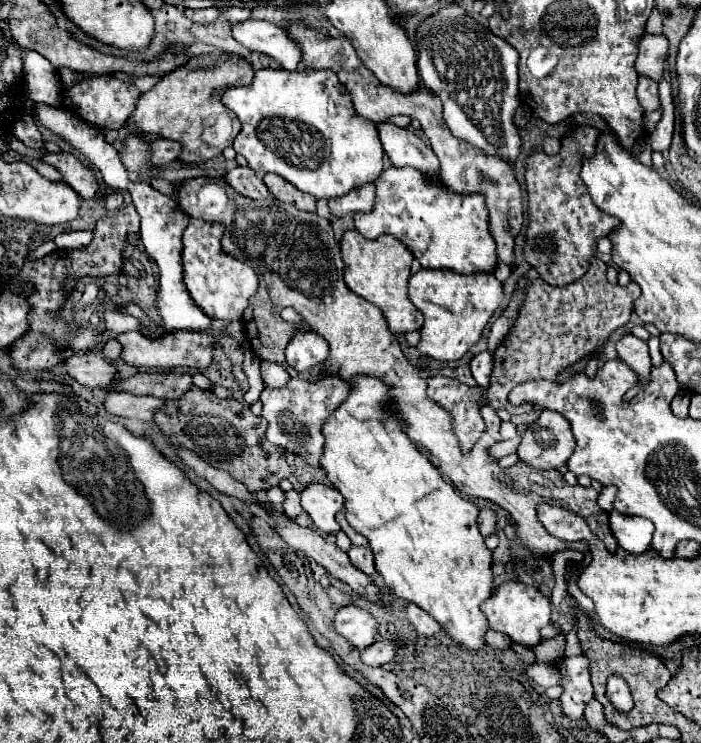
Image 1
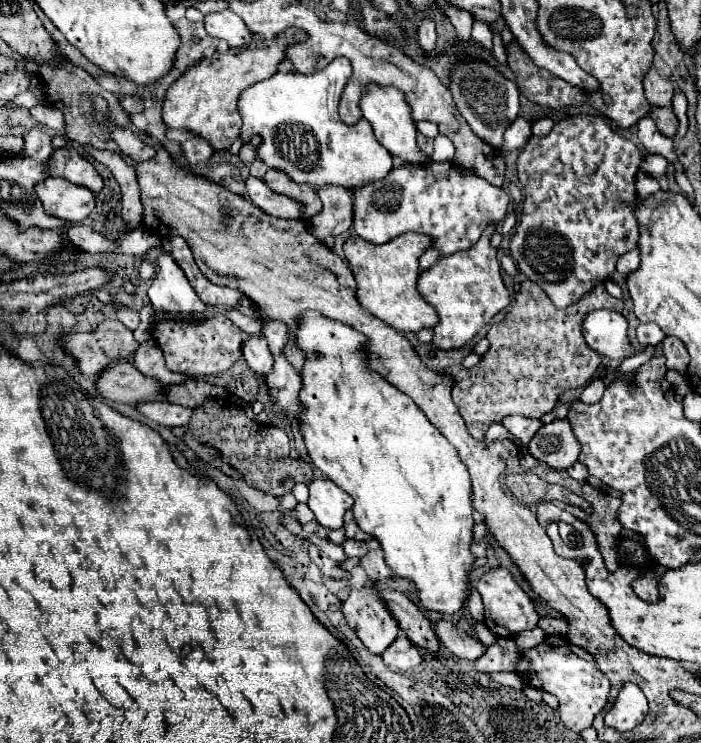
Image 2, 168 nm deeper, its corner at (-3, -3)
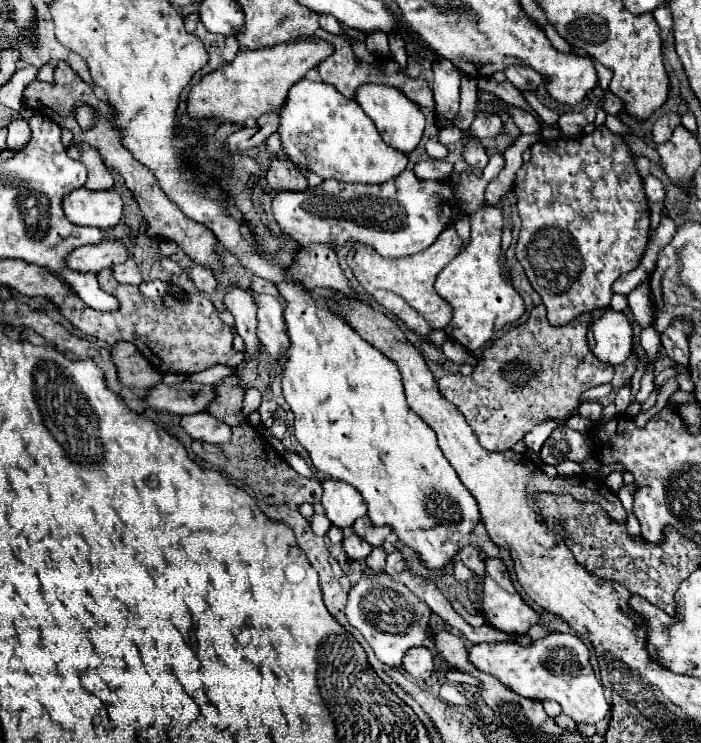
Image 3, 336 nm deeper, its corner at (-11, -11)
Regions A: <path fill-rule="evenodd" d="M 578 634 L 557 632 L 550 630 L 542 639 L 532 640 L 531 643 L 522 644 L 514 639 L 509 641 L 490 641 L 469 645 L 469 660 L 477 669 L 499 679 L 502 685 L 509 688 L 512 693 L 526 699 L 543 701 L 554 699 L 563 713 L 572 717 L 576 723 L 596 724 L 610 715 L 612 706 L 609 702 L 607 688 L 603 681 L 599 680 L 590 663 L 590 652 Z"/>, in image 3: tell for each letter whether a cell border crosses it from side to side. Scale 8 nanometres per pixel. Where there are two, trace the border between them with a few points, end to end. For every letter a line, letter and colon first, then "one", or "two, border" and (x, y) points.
A: one

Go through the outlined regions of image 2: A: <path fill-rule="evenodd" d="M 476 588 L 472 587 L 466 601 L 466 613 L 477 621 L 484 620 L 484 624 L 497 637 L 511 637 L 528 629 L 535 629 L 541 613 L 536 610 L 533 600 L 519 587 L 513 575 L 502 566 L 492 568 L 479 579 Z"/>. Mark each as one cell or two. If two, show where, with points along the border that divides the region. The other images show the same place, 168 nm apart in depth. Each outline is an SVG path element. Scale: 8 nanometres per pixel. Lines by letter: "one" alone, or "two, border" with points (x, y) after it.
A: two, border (476, 588), (475, 590), (480, 595), (483, 605), (483, 618)

